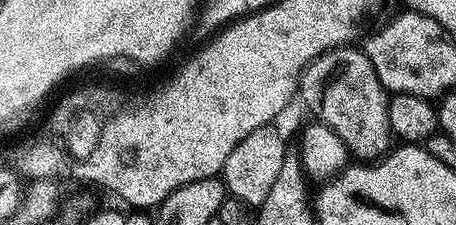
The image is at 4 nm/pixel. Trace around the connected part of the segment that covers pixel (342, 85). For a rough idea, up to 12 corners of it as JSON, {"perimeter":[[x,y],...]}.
{"perimeter":[[366,50],[326,51],[303,103],[359,161],[388,154],[389,92]]}

